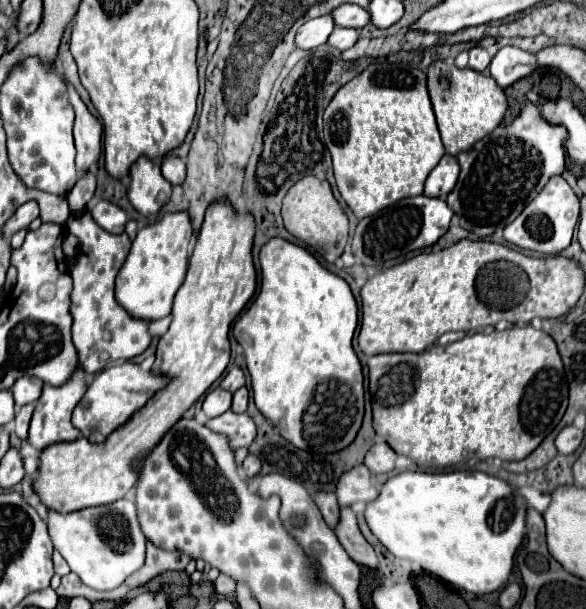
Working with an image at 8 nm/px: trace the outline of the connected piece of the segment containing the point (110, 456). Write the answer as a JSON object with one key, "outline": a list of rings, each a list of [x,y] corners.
{"outline":[[[216,200],[206,210],[186,280],[174,298],[174,320],[158,342],[156,362],[152,366],[152,372],[172,378],[168,388],[156,392],[144,410],[124,424],[124,428],[118,428],[104,444],[90,444],[80,436],[74,442],[56,442],[40,452],[38,476],[32,488],[48,510],[68,514],[124,498],[132,490],[132,484],[136,484],[136,472],[130,466],[132,460],[144,456],[222,376],[230,362],[230,324],[256,292],[256,268],[252,260],[254,234],[254,216],[250,212],[236,212],[228,200]]]}

